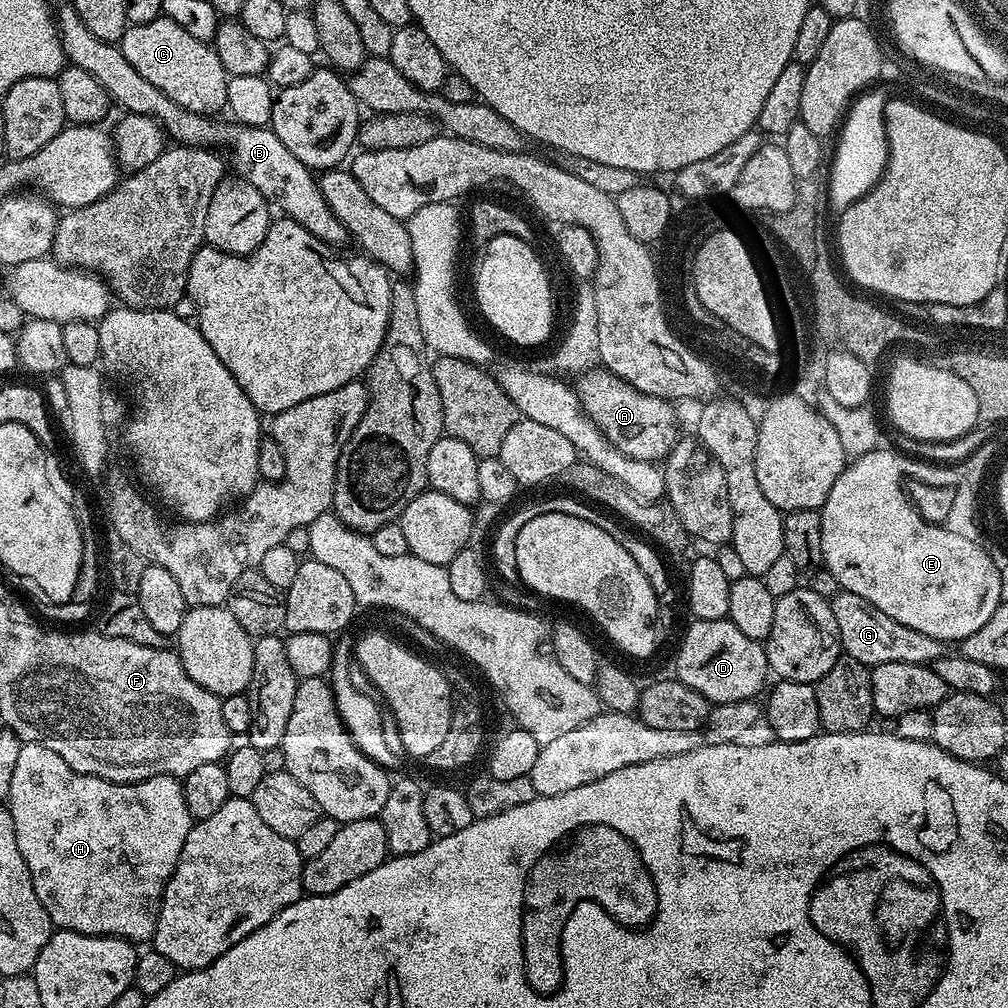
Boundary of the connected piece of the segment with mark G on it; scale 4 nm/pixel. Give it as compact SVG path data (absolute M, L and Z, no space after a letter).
M841 591L831 601L834 618L838 621L838 634L843 655L856 658L867 666L885 664L886 662L906 662L907 664L931 665L938 658L946 655L945 641L930 638L930 634L922 634L918 630L910 630L910 626L902 626L902 622L894 622L890 614L882 614L878 606L866 602L866 598L858 598L858 594Z

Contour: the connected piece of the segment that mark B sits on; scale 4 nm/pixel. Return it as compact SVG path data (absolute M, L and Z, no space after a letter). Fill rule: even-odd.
M64 2L61 8L57 7L54 12L56 18L56 28L60 32L60 41L64 51L65 61L73 68L86 70L101 86L108 92L113 101L116 100L124 107L125 113L134 116L153 116L164 129L169 137L173 136L176 144L184 144L188 148L207 148L209 150L225 150L230 157L230 164L236 167L235 175L239 179L250 182L258 194L262 194L268 199L269 205L281 208L283 215L287 219L298 222L314 238L333 246L344 246L340 244L349 243L350 237L346 226L334 218L334 210L326 206L326 198L322 198L320 181L314 175L313 169L307 168L290 150L286 150L282 138L274 134L270 127L260 127L258 125L244 125L237 122L220 120L224 118L213 118L194 114L178 102L166 98L158 86L150 86L130 62L120 53L116 44L108 44L95 34L90 34L90 29L83 24L82 18L74 10L70 2Z

